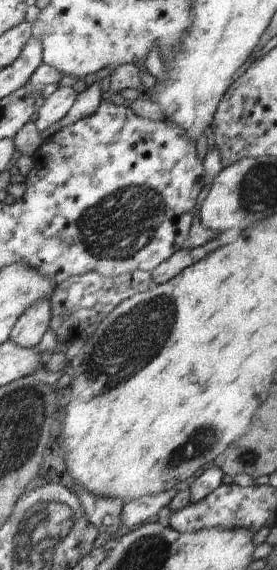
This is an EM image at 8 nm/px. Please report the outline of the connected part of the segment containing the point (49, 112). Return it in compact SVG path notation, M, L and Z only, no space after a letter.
M58 85L57 90L45 98L44 104L36 111L34 117L36 128L44 131L62 120L68 114L68 110L72 108L78 94L72 87Z

